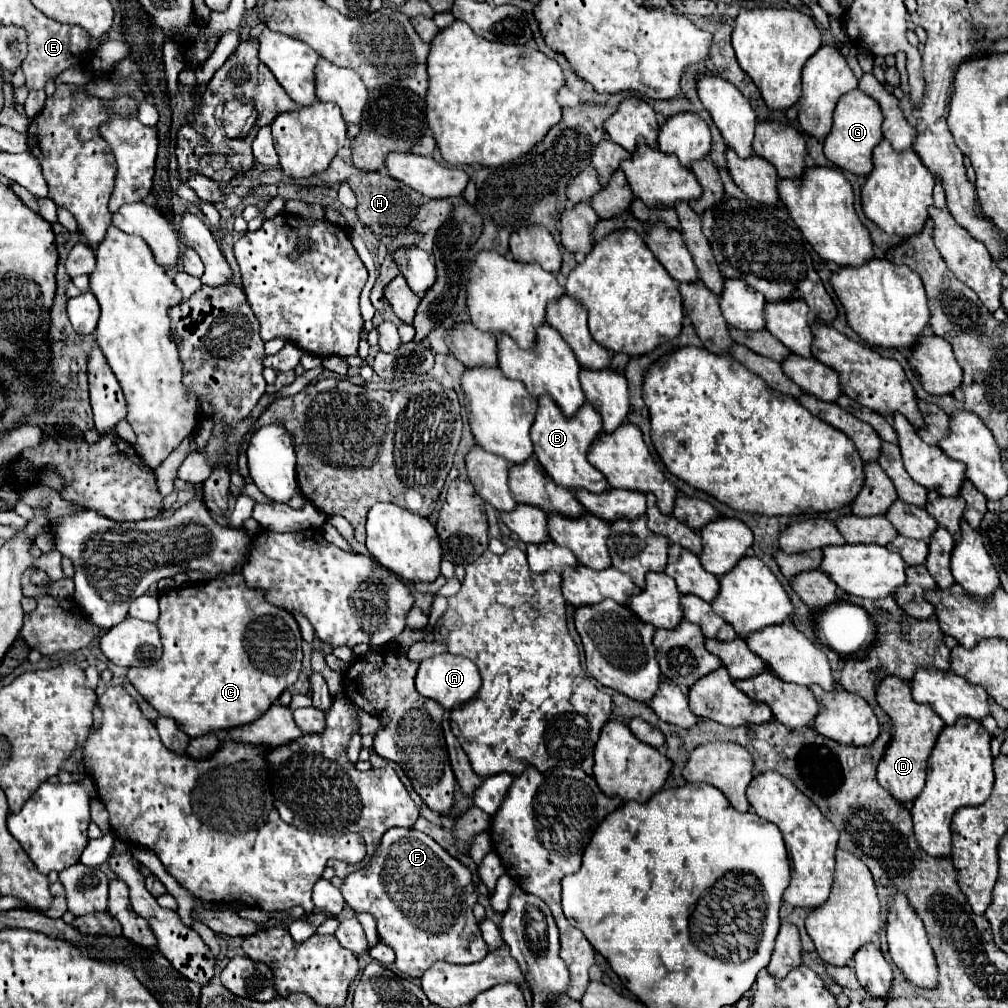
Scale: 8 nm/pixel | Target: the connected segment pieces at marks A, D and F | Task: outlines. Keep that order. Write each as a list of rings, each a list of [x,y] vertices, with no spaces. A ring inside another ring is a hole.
[[[443,653],[443,655],[435,655],[435,657],[421,661],[417,677],[415,677],[415,685],[423,697],[437,701],[445,709],[453,709],[455,705],[463,705],[471,697],[477,695],[477,691],[481,687],[481,675],[477,671],[477,665],[473,661],[469,661],[467,657]]]
[[[889,675],[877,685],[877,703],[881,709],[891,717],[893,723],[893,737],[891,743],[883,755],[883,759],[877,765],[877,781],[881,787],[885,787],[895,799],[899,799],[903,805],[909,805],[925,787],[925,773],[927,773],[927,759],[931,755],[931,749],[945,727],[941,717],[929,707],[919,705],[911,697],[909,683]]]
[[[413,827],[389,829],[383,835],[381,845],[371,857],[371,861],[343,879],[341,893],[345,903],[355,913],[365,911],[377,919],[377,931],[381,941],[393,947],[397,953],[395,967],[413,979],[419,979],[435,961],[469,965],[481,961],[487,955],[487,943],[483,941],[473,915],[477,891],[471,883],[471,871],[465,865],[461,865],[455,857],[451,857],[439,843],[435,843],[423,831],[417,831]]]

